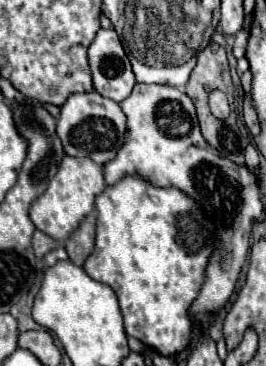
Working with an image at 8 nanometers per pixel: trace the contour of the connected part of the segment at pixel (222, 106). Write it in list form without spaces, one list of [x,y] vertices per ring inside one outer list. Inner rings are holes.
[[[213,90],[209,94],[209,106],[211,106],[211,112],[213,112],[215,118],[219,118],[219,120],[227,120],[229,118],[231,110],[229,110],[229,102],[227,102],[227,98],[225,98],[223,92]]]

